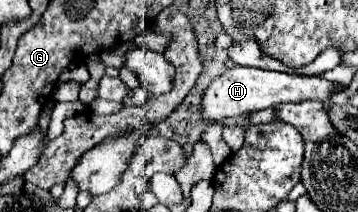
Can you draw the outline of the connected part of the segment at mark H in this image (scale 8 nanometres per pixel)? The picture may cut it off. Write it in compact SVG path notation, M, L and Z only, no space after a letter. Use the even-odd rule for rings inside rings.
M236 67L220 75L204 93L202 113L208 121L220 121L226 117L236 117L242 113L252 113L258 109L278 107L286 103L300 103L306 99L326 101L336 91L338 83L328 81L318 75L300 75L300 73L282 73L282 71L264 71L254 67Z

